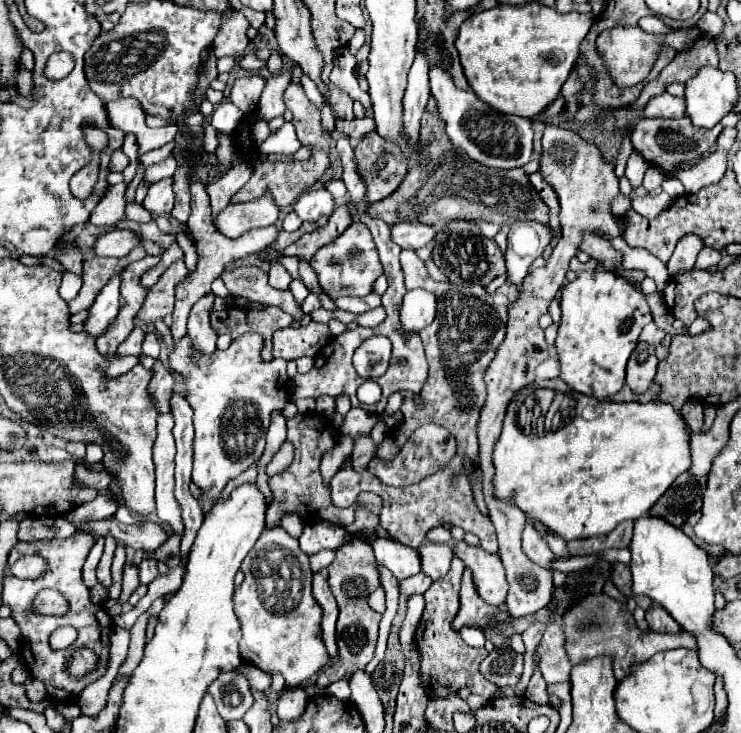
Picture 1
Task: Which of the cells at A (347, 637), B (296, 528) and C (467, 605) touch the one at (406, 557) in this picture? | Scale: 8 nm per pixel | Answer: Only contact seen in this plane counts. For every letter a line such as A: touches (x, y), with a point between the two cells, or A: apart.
A: touches (373, 553)
B: apart
C: apart

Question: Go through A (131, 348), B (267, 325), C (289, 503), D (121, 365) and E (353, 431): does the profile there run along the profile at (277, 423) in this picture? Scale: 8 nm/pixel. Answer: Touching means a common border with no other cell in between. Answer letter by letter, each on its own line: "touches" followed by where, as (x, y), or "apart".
A: apart
B: apart
C: touches (269, 490)
D: apart
E: apart

